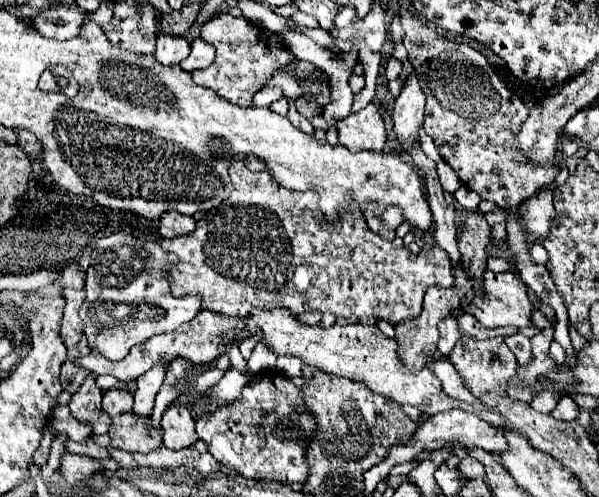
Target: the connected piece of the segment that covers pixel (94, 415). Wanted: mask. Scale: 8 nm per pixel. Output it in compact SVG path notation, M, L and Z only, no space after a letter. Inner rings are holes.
M89 373L81 389L73 395L69 409L81 423L91 423L93 433L103 435L111 427L111 417L101 409L103 391L95 383L95 373Z

